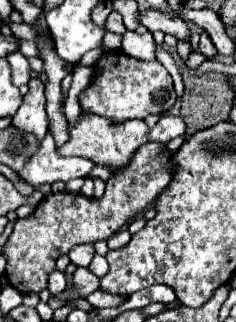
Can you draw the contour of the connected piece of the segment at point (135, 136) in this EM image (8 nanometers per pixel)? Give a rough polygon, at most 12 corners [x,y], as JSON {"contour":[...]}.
{"contour":[[82,114],[60,156],[126,168],[148,142],[144,120],[112,126]]}

